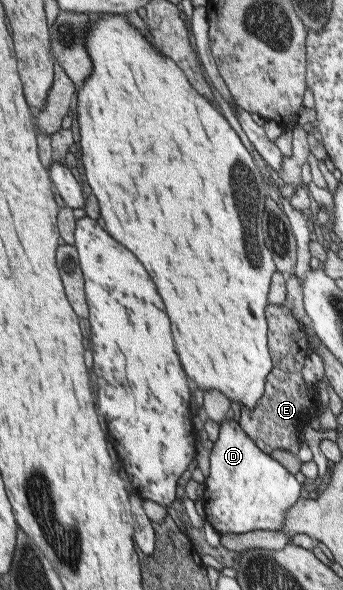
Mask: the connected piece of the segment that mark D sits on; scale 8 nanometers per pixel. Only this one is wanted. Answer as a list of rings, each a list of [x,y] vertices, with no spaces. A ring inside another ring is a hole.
[[[224,419],[209,457],[208,476],[202,492],[205,520],[220,535],[256,530],[276,531],[284,527],[288,507],[297,503],[300,483],[272,457],[264,455],[238,427],[238,422]]]

